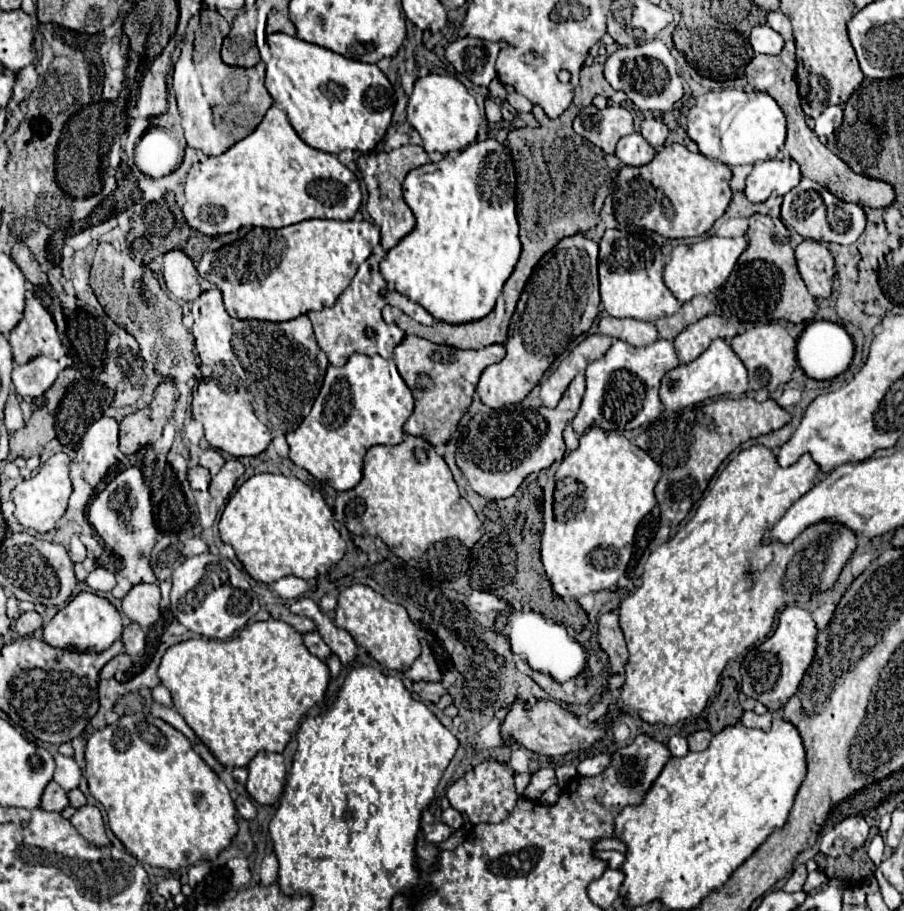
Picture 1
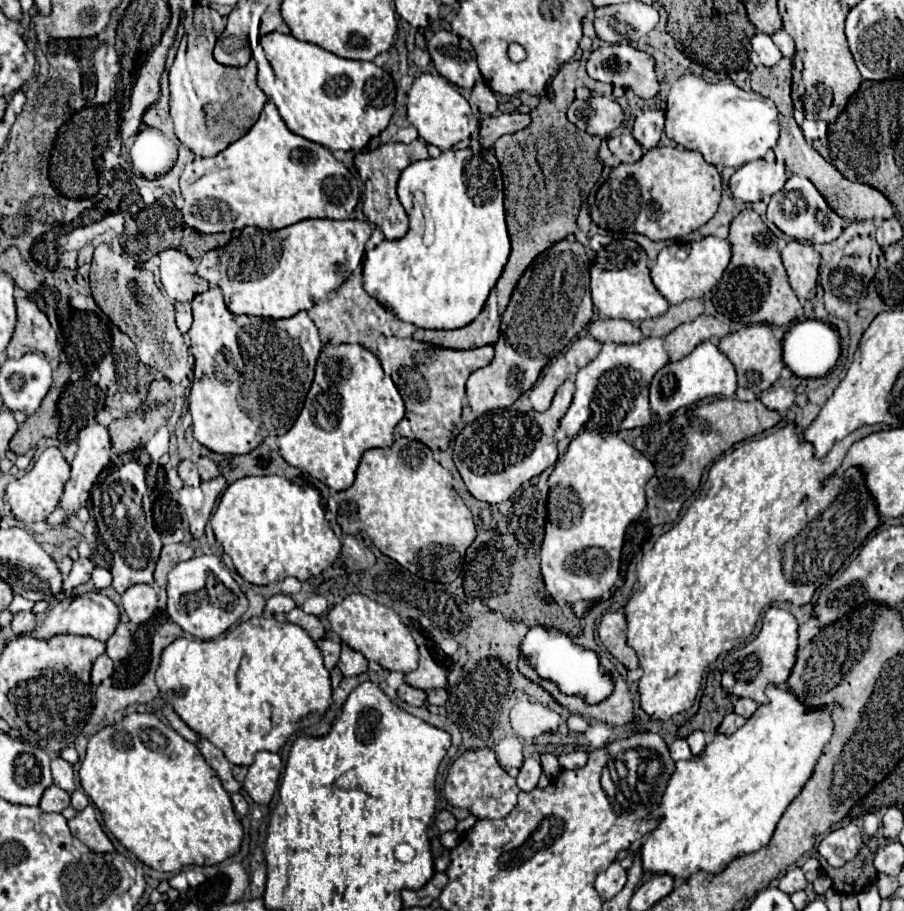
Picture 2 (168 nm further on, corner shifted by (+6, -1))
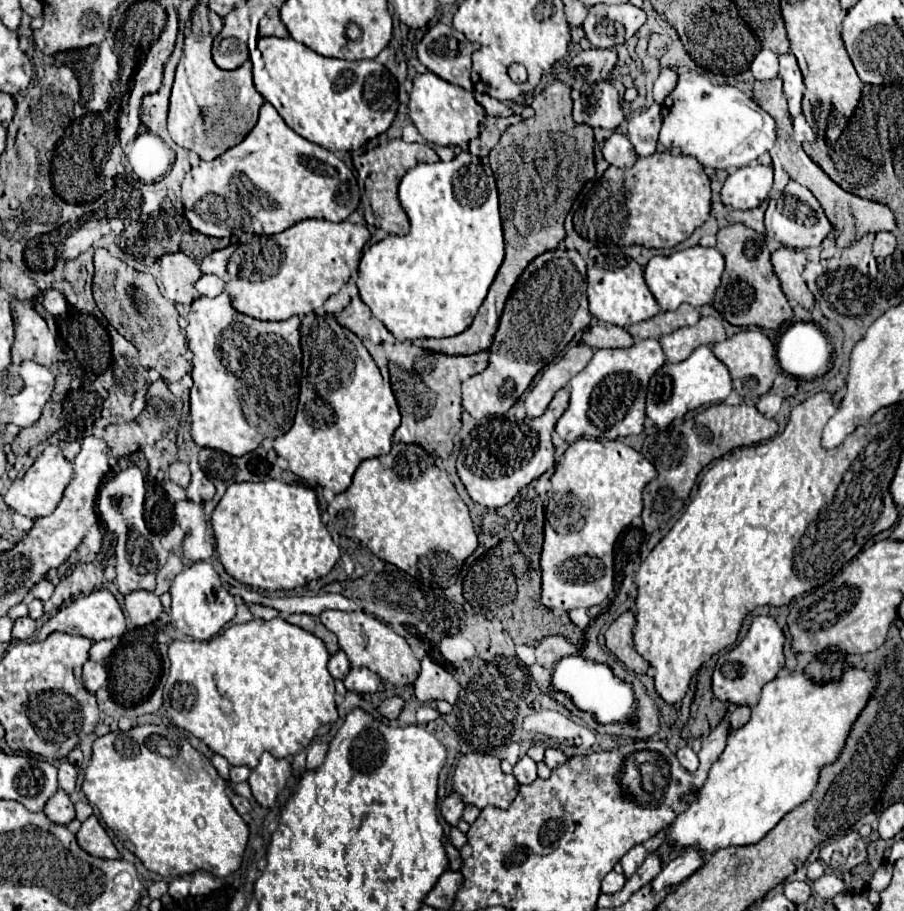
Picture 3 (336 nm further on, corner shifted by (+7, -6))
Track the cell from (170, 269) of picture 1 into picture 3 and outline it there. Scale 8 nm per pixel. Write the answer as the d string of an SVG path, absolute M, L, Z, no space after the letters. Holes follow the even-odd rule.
M167 253L159 259L159 265L165 297L175 303L191 305L199 297L197 289L193 287L201 277L199 265L185 253Z

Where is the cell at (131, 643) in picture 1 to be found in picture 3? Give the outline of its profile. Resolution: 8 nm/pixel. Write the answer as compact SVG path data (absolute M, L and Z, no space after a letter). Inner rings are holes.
M107 639L107 641L93 643L93 647L89 649L89 659L97 661L97 663L105 663L111 657L111 653L115 651L117 643L119 643L119 639Z

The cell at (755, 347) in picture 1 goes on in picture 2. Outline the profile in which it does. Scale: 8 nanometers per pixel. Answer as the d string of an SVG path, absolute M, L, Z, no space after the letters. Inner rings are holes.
M768 324L745 325L742 330L728 334L720 340L718 348L730 358L730 362L736 366L738 374L738 386L754 390L758 396L766 388L770 388L778 378L784 368L782 362L782 340L778 340Z

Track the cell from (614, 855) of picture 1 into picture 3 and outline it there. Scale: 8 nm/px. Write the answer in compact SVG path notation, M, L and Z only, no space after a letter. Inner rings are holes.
M637 845L629 853L625 853L621 859L621 867L625 871L625 877L631 877L637 871L637 867L645 861L645 857L647 857L647 849L643 845Z

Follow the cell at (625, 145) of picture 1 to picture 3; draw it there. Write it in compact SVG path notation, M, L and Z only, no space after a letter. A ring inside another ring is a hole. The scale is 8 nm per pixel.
M613 133L605 141L605 145L603 145L603 157L611 165L615 165L619 169L629 169L637 161L637 153L635 153L631 141L623 133Z

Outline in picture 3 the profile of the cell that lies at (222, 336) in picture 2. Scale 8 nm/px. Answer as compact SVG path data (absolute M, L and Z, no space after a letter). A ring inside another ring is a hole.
M221 293L213 299L195 299L187 319L187 343L193 351L191 437L195 443L227 451L235 457L247 455L259 447L263 433L245 421L237 395L239 387L245 389L245 397L257 395L255 413L267 423L269 439L287 433L293 425L301 383L299 317L259 321L235 311L229 295Z

